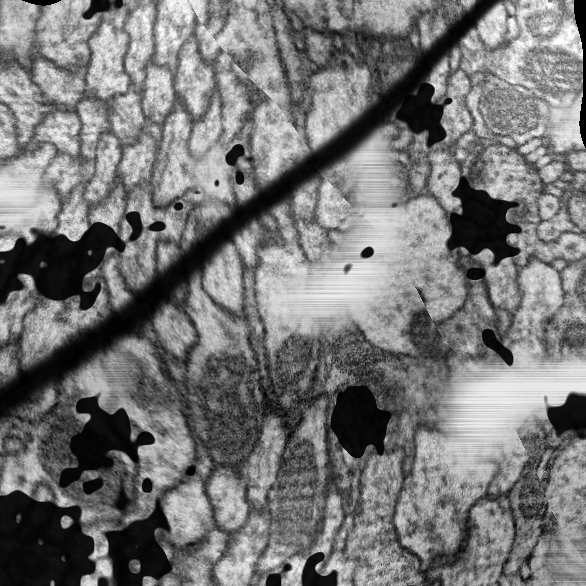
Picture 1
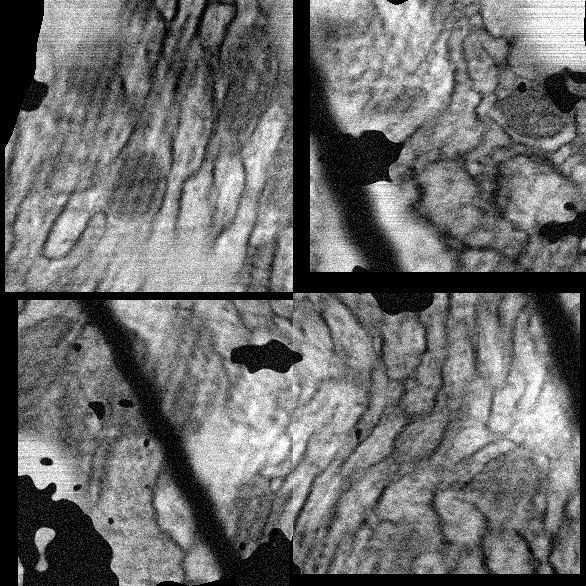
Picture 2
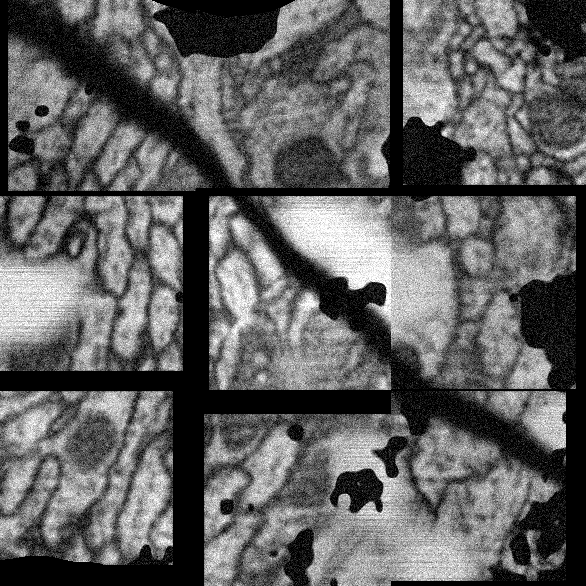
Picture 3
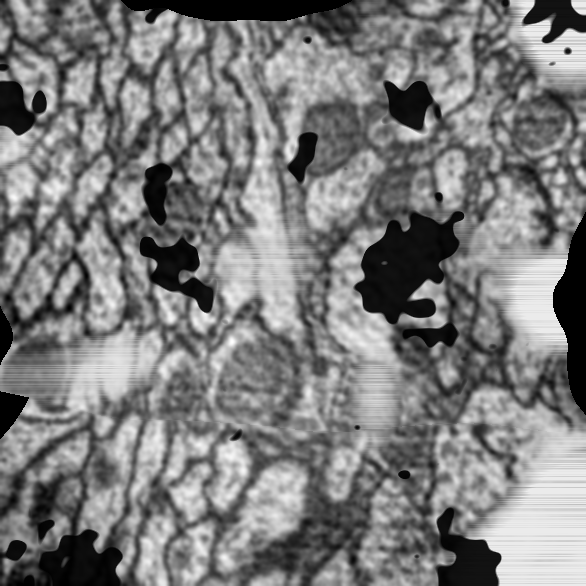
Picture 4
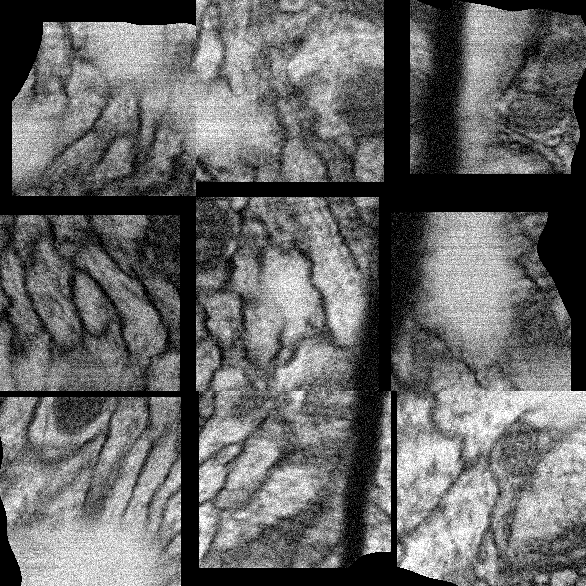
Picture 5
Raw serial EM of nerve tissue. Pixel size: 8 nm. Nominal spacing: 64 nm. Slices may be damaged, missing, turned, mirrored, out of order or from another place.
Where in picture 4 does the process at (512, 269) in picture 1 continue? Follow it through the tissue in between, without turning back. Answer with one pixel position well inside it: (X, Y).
(487, 330)

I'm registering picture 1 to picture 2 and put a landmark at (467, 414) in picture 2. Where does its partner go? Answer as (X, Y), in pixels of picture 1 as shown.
(168, 154)

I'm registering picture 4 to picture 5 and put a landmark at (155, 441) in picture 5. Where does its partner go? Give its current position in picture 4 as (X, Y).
(142, 427)

